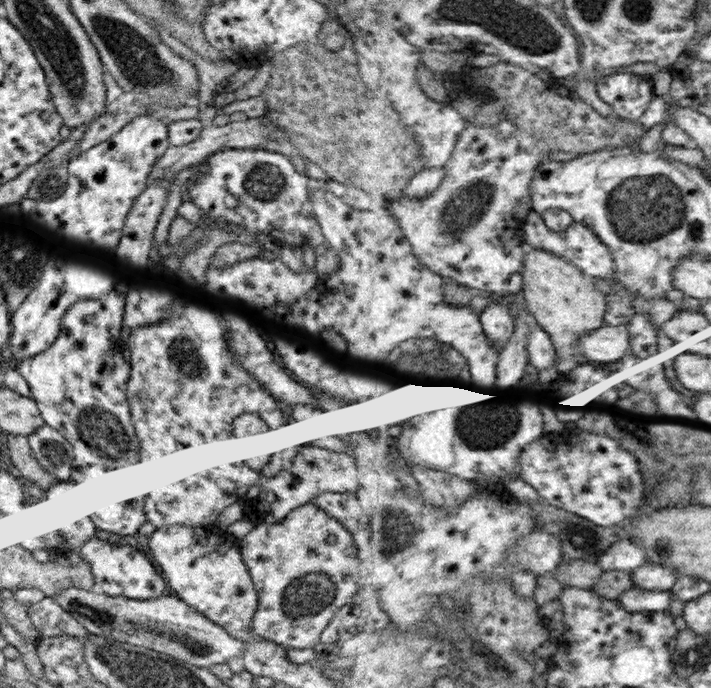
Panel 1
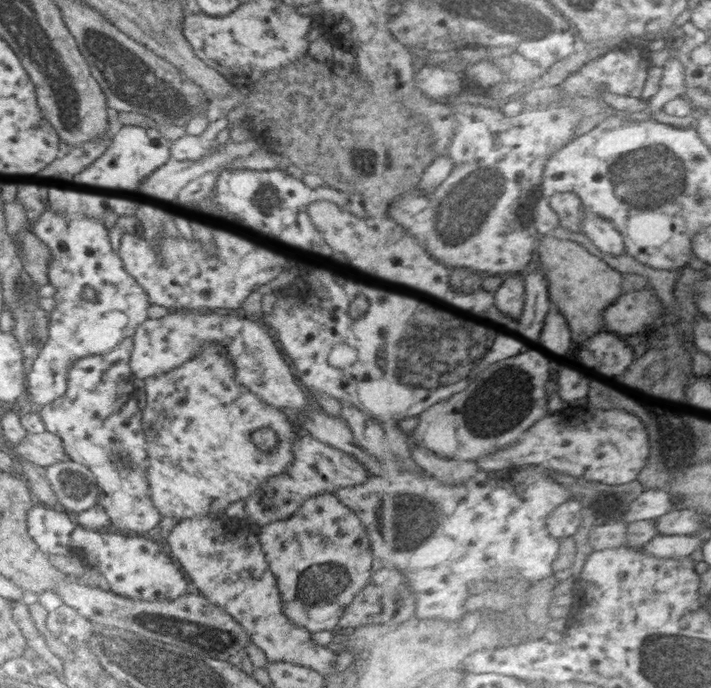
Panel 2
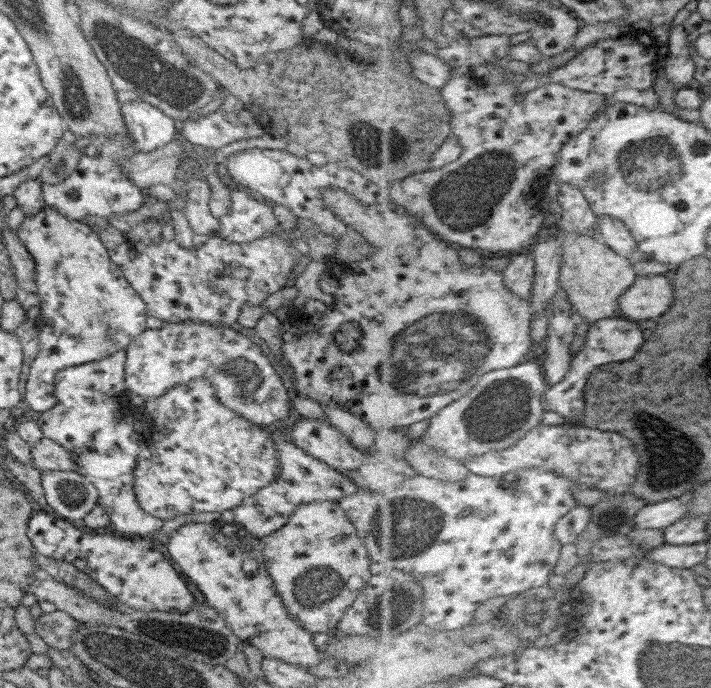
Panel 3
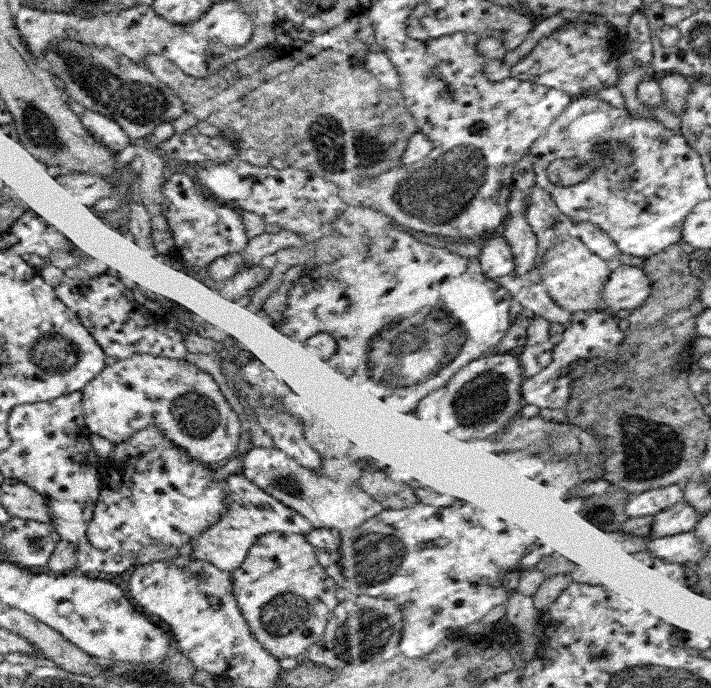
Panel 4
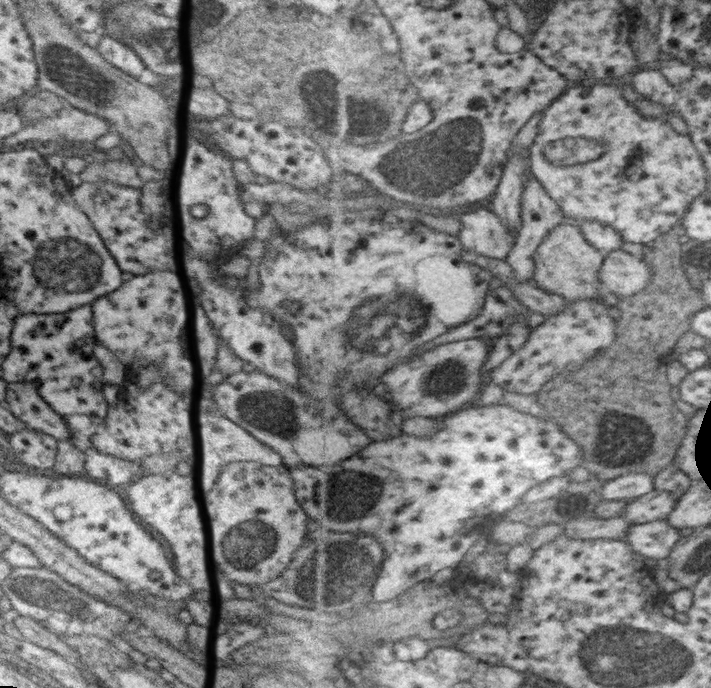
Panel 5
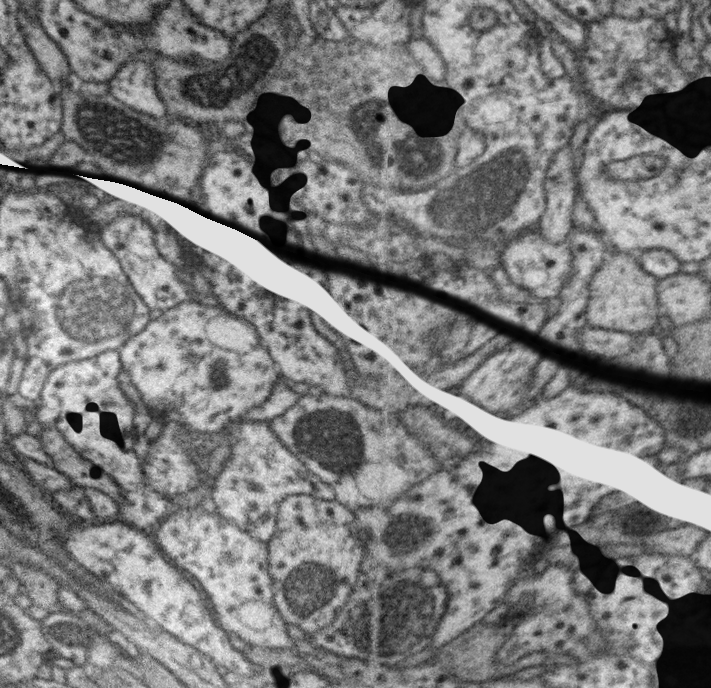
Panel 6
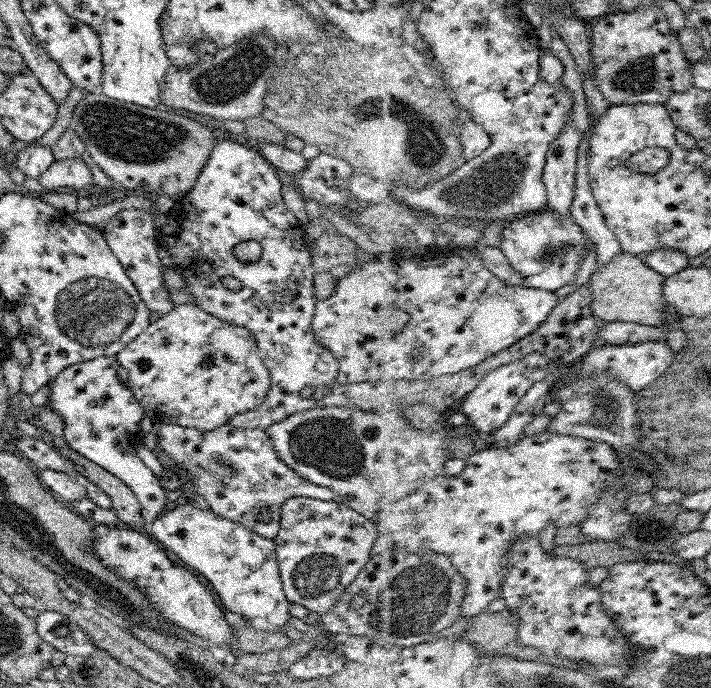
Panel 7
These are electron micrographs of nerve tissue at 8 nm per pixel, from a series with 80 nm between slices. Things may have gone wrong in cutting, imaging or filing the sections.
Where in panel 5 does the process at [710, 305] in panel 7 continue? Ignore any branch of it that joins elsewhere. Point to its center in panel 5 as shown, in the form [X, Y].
[623, 275]

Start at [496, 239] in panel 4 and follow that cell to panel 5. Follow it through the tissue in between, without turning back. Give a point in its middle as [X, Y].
[483, 233]

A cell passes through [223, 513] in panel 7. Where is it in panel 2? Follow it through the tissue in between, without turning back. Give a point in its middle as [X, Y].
[315, 469]

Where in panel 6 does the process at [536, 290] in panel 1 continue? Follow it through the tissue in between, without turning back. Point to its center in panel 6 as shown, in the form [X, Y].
[624, 298]

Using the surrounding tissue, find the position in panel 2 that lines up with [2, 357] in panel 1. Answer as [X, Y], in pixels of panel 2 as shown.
[20, 405]

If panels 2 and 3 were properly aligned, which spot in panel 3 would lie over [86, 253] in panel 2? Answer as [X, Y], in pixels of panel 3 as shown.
[83, 263]

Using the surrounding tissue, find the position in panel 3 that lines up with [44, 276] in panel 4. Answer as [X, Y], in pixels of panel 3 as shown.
[94, 231]

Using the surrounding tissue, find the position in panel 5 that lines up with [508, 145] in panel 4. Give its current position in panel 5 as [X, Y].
[503, 124]

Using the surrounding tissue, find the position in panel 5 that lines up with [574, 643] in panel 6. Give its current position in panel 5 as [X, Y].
[514, 615]

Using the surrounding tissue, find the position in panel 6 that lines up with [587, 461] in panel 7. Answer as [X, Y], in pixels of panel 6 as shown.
[602, 421]

